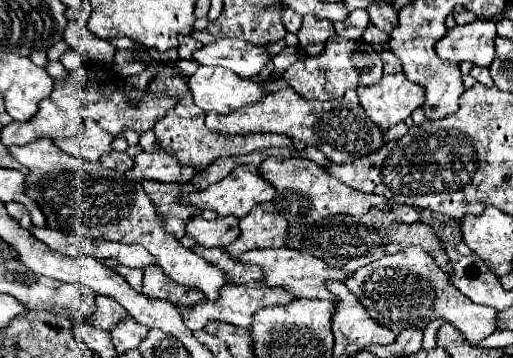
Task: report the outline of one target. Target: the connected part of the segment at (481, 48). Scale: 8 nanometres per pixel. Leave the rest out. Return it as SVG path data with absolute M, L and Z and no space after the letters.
M475 20L465 26L455 26L437 42L435 50L441 60L473 62L475 66L491 66L495 58L495 22Z

